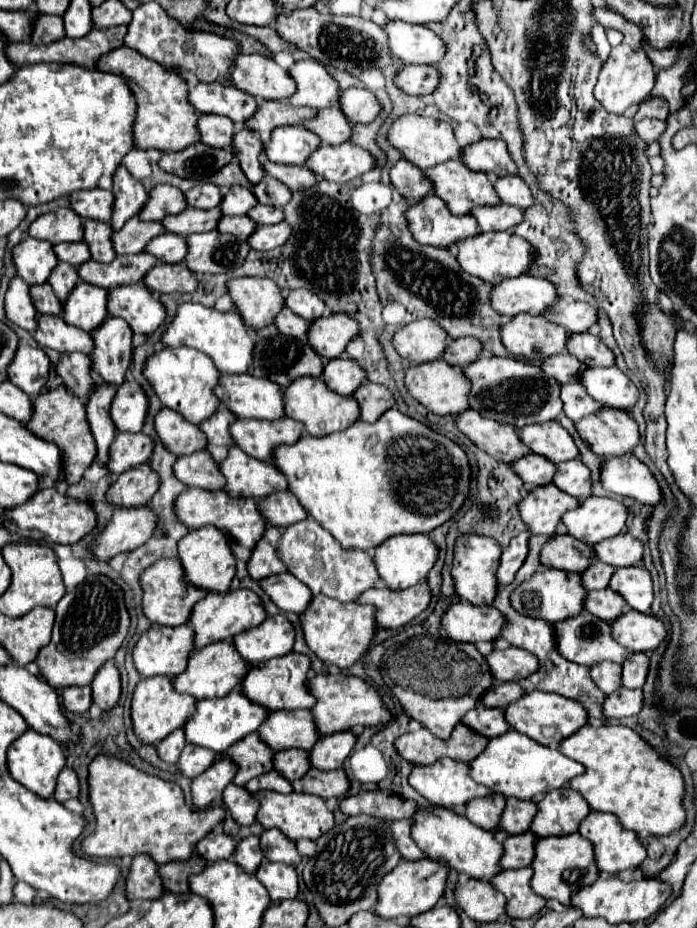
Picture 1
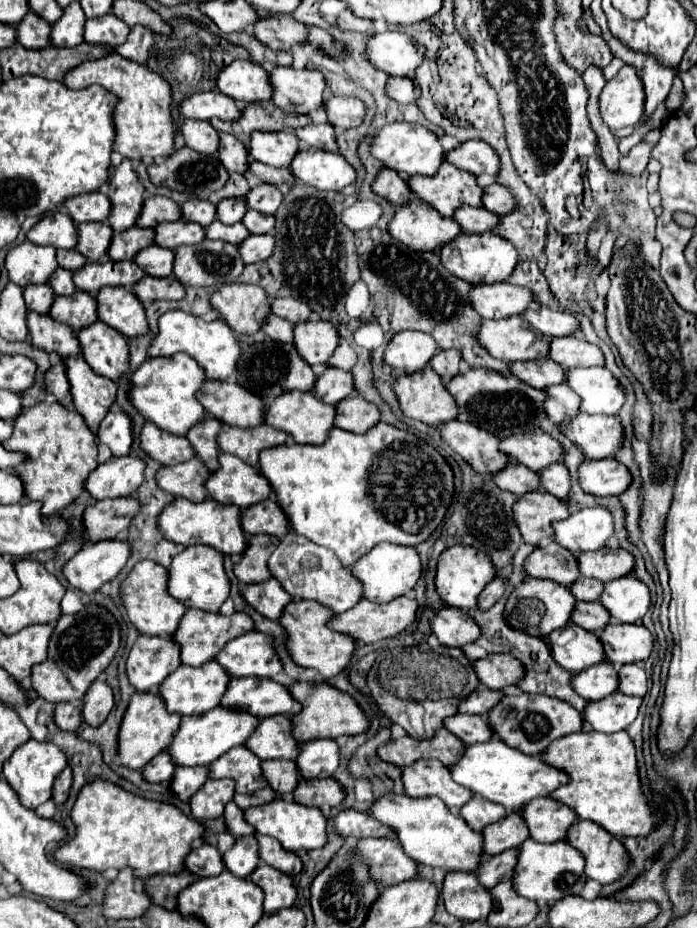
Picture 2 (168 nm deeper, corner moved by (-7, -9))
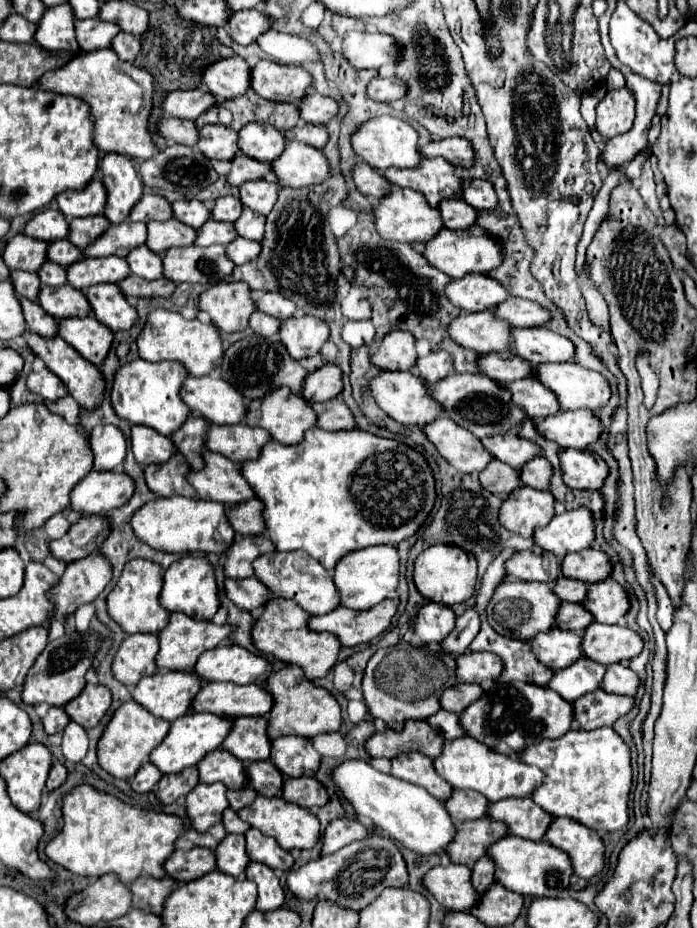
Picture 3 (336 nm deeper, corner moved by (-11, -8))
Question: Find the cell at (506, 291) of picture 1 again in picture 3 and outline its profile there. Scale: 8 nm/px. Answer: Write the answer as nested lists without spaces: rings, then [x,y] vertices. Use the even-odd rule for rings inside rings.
[[[467,274],[447,286],[447,298],[465,312],[483,312],[495,310],[495,306],[505,302],[509,294],[487,274]]]

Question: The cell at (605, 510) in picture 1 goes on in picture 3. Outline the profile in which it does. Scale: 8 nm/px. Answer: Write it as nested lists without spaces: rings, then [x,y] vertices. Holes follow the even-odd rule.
[[[589,508],[567,510],[555,516],[547,526],[537,528],[533,540],[537,546],[551,550],[557,558],[587,550],[595,540],[593,516]]]

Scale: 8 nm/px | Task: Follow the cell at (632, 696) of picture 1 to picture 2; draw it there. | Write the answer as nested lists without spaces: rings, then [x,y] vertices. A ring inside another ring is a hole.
[[[615,691],[605,699],[589,701],[583,711],[583,719],[591,723],[593,731],[615,733],[627,729],[635,721],[639,705],[641,705],[639,697],[629,697]]]

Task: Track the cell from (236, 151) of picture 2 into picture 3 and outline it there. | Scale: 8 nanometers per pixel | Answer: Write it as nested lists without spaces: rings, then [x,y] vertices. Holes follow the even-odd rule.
[[[209,124],[201,128],[201,138],[197,148],[211,160],[233,160],[235,154],[239,152],[237,132],[227,126]]]

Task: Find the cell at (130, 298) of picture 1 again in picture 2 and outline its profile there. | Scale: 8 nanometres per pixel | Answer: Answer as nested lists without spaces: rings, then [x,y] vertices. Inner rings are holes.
[[[103,287],[95,295],[99,319],[127,337],[147,335],[147,319],[141,301],[123,287]]]

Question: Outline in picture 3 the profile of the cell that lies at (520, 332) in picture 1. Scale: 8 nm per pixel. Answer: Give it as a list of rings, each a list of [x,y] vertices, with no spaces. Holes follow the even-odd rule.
[[[485,310],[485,312],[477,312],[477,314],[461,314],[459,318],[455,318],[449,326],[449,334],[457,344],[469,344],[465,348],[471,348],[479,354],[489,354],[489,352],[503,352],[503,350],[511,350],[511,330],[513,326],[509,322],[503,322],[499,318],[495,318],[493,312]]]

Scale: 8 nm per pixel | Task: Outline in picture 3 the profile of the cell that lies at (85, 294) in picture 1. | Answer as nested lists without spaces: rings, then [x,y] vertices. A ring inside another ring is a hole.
[[[69,284],[61,286],[61,288],[51,288],[51,286],[41,288],[39,304],[47,314],[51,314],[59,320],[93,316],[91,304],[87,302],[87,296]]]

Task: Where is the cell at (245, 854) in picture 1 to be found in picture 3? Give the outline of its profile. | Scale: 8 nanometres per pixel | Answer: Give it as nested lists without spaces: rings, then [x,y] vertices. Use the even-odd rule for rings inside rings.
[[[227,834],[225,840],[217,846],[215,856],[217,856],[217,868],[231,876],[243,876],[243,870],[251,862],[247,858],[245,836],[237,834]]]

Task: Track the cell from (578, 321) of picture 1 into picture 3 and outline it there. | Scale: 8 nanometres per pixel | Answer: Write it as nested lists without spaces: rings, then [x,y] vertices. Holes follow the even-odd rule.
[[[511,296],[507,302],[499,304],[495,308],[495,316],[501,320],[507,320],[507,322],[511,322],[511,326],[519,326],[519,328],[531,328],[533,324],[545,326],[547,322],[551,322],[549,310],[543,310],[543,306],[539,306],[537,302],[531,302],[525,298],[515,298],[515,296]]]

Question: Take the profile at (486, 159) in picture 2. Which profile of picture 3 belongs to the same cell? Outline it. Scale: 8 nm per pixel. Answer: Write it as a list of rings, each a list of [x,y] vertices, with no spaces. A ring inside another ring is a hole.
[[[445,138],[445,140],[435,140],[427,146],[421,146],[421,154],[425,158],[435,158],[441,156],[453,166],[459,168],[471,168],[475,164],[475,152],[471,150],[471,142],[463,138]],[[431,152],[431,154],[425,154]]]

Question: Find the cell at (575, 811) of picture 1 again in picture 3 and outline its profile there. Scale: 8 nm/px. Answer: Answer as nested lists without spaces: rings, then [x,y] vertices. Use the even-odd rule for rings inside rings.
[[[507,798],[503,802],[491,804],[489,818],[505,822],[509,834],[535,842],[543,840],[547,826],[551,826],[553,822],[553,818],[547,818],[547,814],[543,814],[543,810],[535,806],[531,798]]]

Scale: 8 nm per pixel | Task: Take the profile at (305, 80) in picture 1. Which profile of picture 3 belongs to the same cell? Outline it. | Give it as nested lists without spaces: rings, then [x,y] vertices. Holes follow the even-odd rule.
[[[261,60],[251,70],[251,88],[261,98],[267,98],[271,102],[295,102],[295,106],[299,106],[299,102],[307,96],[307,90],[311,86],[313,86],[313,76],[309,72],[305,72],[303,68],[299,68],[299,66],[281,66],[277,62]]]

